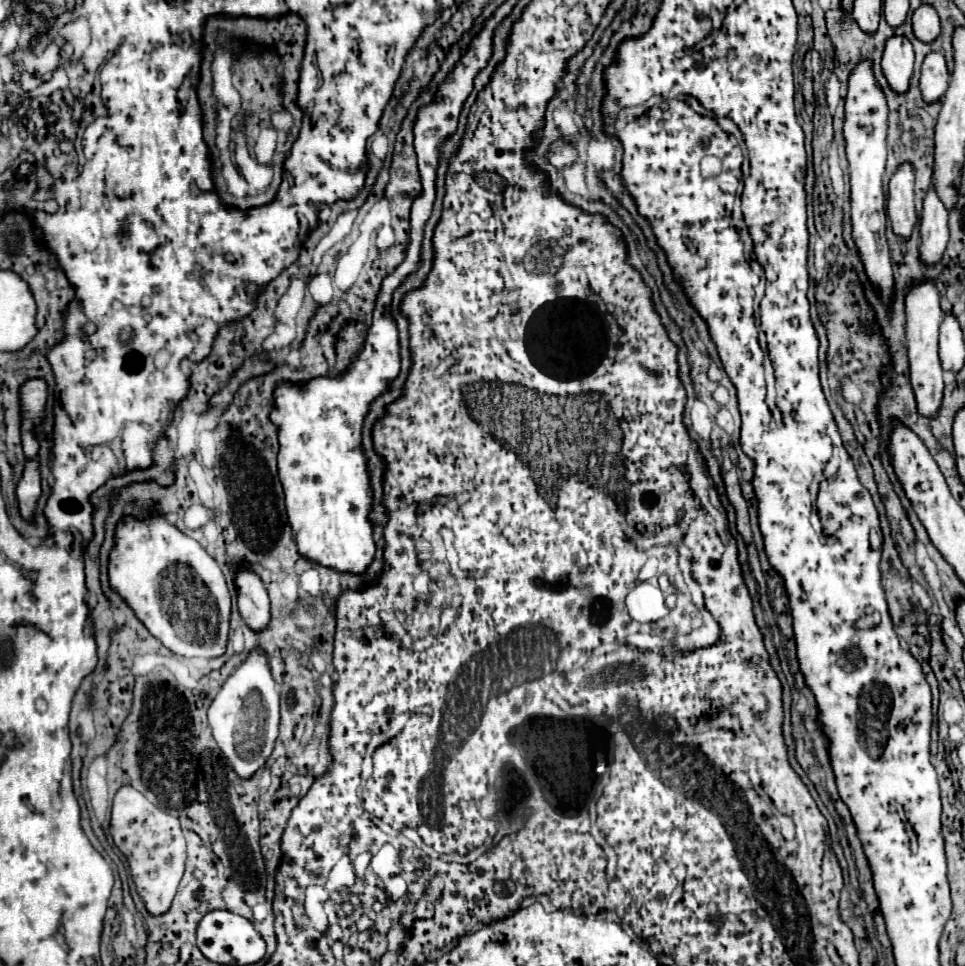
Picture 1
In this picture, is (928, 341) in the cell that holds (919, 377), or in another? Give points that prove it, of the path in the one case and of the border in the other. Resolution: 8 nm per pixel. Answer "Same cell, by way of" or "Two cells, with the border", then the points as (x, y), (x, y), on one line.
Same cell, by way of (923, 359)

